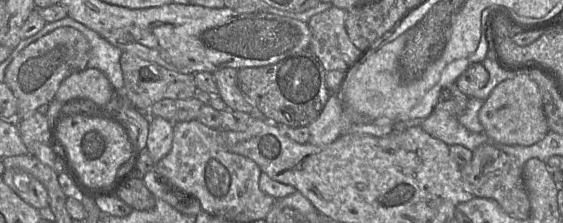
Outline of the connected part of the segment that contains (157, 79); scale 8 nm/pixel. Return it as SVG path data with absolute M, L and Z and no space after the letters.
M122 51L120 65L123 74L123 94L130 104L141 112L149 112L150 107L163 99L182 100L194 97L197 86L194 74L183 74L166 69L126 51Z

